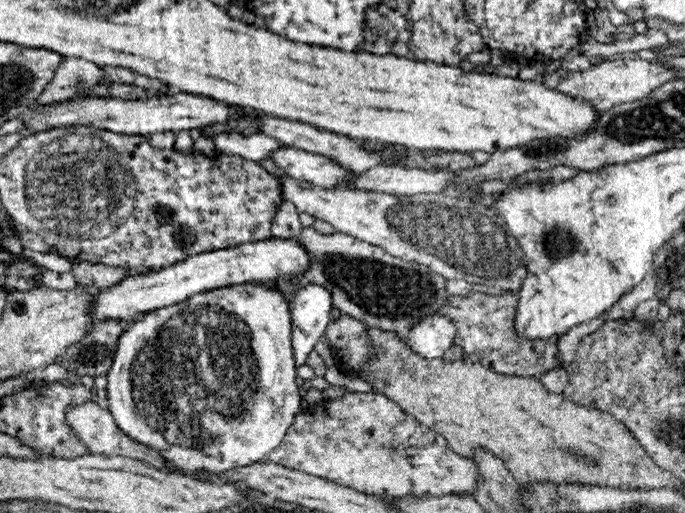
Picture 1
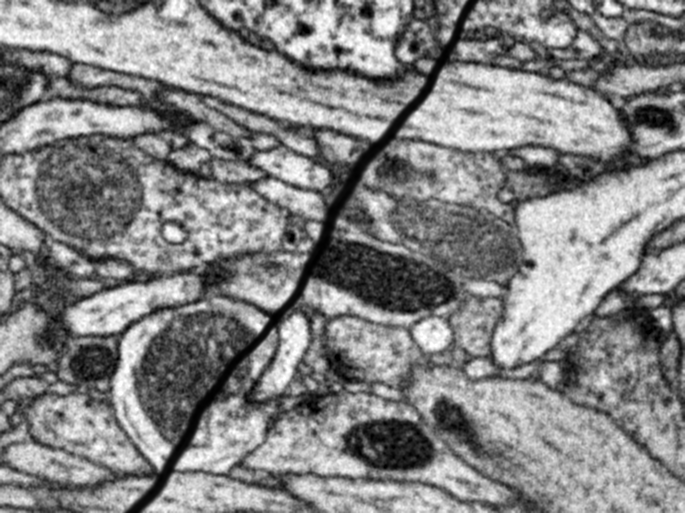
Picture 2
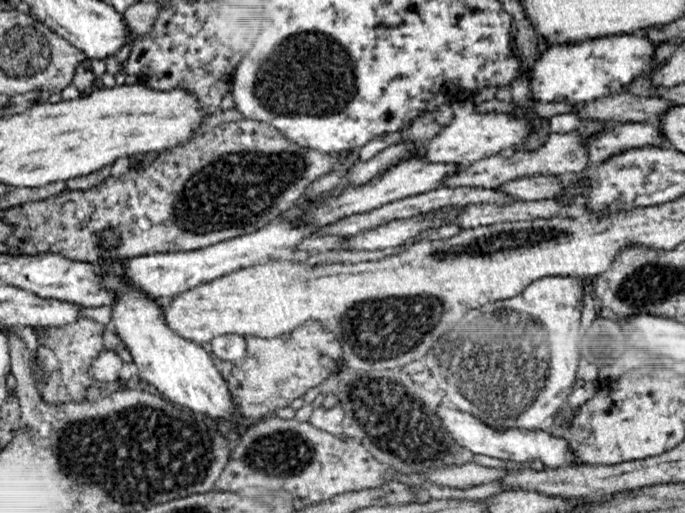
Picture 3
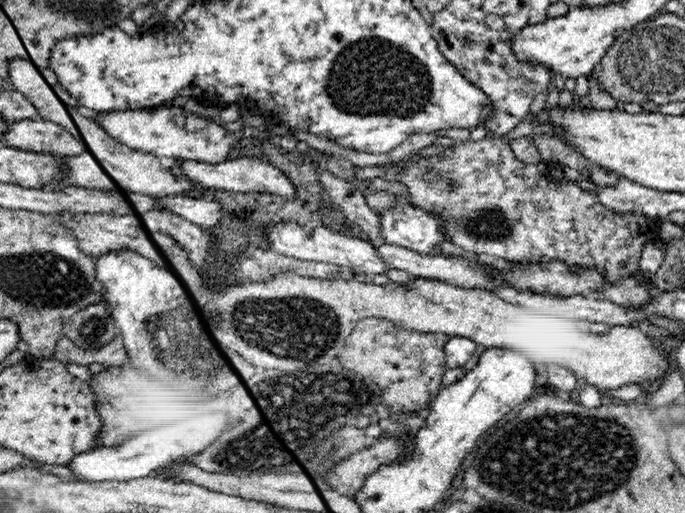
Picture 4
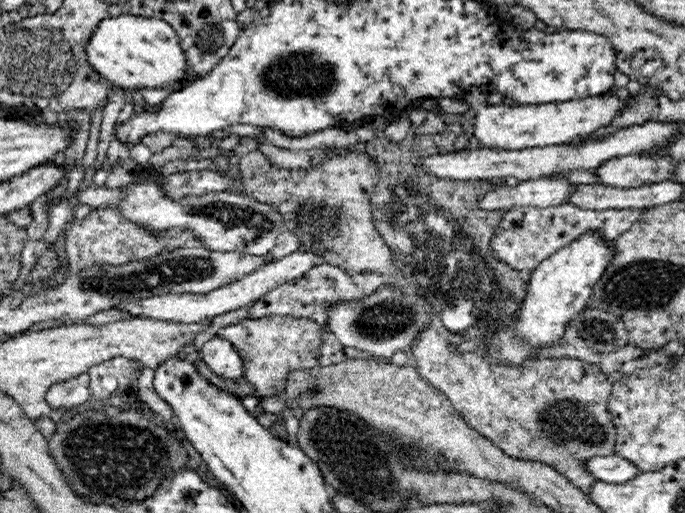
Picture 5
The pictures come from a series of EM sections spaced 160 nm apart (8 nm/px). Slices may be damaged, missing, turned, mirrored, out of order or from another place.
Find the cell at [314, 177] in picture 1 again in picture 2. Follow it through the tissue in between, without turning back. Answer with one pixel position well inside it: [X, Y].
[282, 165]

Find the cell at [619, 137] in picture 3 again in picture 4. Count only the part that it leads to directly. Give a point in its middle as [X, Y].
[32, 136]

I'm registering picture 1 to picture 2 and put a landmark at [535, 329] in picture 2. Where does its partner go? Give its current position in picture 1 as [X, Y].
[540, 333]

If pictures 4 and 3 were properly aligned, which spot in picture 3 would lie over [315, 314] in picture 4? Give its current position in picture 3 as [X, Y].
[363, 310]

